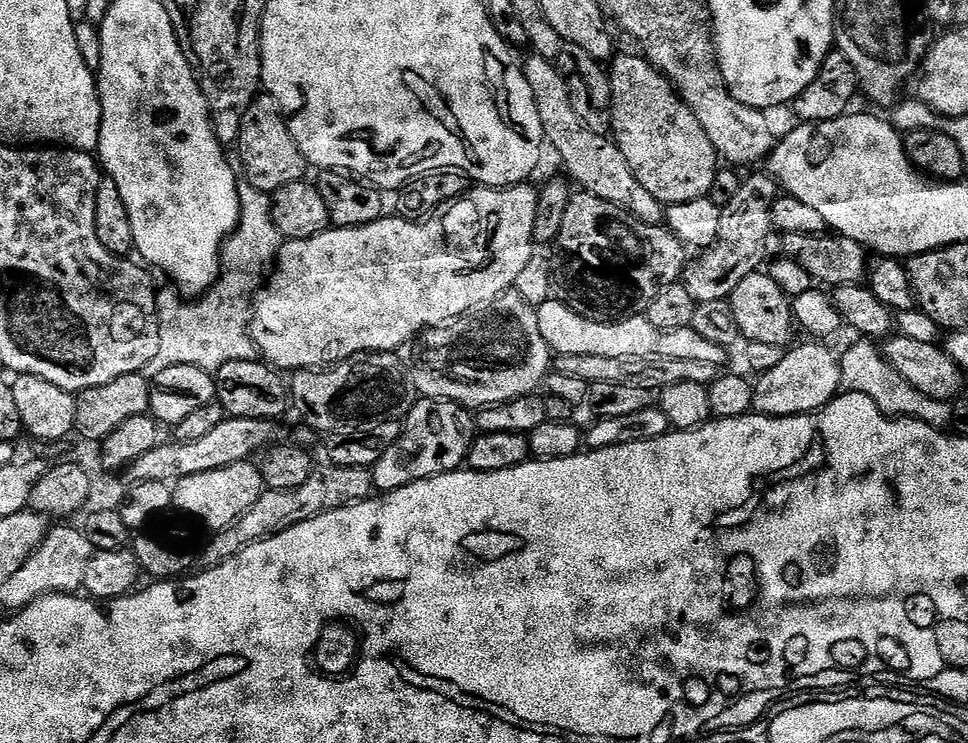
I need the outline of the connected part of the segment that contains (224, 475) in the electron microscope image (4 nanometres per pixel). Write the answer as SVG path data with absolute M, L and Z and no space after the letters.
M243 460L218 470L206 470L206 474L190 474L190 478L175 481L172 488L172 502L175 511L185 512L196 520L201 520L211 530L228 528L265 491L259 467L252 460Z

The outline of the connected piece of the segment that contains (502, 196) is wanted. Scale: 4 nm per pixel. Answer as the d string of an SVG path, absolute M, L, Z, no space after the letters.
M531 183L513 184L510 188L473 187L464 193L443 210L427 217L423 222L402 220L399 215L388 214L379 220L363 224L357 228L329 227L328 231L318 234L309 240L289 240L280 249L279 257L271 269L270 275L265 279L261 289L252 301L250 313L250 337L257 353L272 368L276 370L320 370L325 366L339 364L341 360L350 360L361 354L388 354L398 350L403 344L409 343L428 328L438 328L465 316L481 306L493 303L495 296L511 289L516 283L518 273L526 262L534 259L534 214L536 213L537 189L531 188Z

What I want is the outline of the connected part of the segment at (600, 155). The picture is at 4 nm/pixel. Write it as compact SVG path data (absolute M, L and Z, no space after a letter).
M532 54L529 57L529 60L526 62L523 61L522 64L524 77L526 78L526 82L530 82L530 90L534 94L534 106L538 106L538 118L542 118L544 139L550 145L550 148L552 144L553 150L560 155L560 160L564 163L565 170L569 172L567 175L573 181L576 179L583 191L594 194L598 198L602 198L622 210L631 212L632 215L637 216L642 222L663 225L666 220L665 205L661 204L658 198L654 198L654 194L650 194L650 190L646 190L642 186L642 182L638 182L638 178L634 178L634 174L630 170L626 158L622 158L622 154L615 142L609 139L607 135L590 130L582 122L582 118L578 118L578 114L574 114L574 106L570 102L570 90L566 90L566 82L559 68L556 67L553 61L542 58L541 56Z

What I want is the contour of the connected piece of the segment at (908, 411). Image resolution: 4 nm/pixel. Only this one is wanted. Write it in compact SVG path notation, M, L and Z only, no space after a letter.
M860 338L857 341L857 344L852 344L845 350L844 356L842 352L839 357L840 382L844 392L866 394L866 398L870 398L870 402L874 402L874 406L878 406L878 410L885 416L921 420L929 424L931 428L939 429L943 429L951 421L951 403L935 400L914 390L914 386L910 386L906 378L902 378L889 364L884 363L877 349L876 352L872 349L871 339Z

